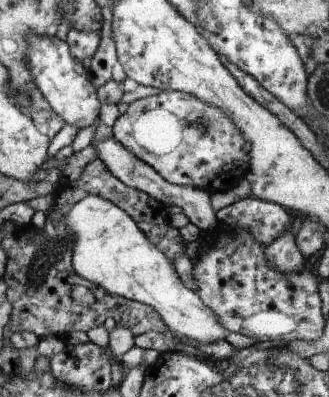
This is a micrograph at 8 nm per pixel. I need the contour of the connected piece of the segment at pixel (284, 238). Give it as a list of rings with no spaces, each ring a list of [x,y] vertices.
[[[289,230],[280,234],[274,242],[265,247],[268,262],[280,272],[298,272],[304,265],[304,257],[296,245],[296,238]]]

